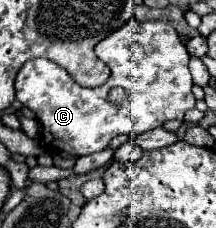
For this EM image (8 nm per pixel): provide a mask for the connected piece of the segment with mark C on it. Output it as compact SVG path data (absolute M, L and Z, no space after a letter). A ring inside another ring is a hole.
M136 18L128 20L122 28L106 36L100 44L94 48L95 54L108 64L110 78L100 88L82 88L78 86L64 68L58 64L46 60L46 58L34 58L26 62L18 76L16 76L16 100L20 100L26 108L30 108L36 114L36 120L42 126L42 144L48 152L66 152L70 156L86 156L92 152L98 152L110 144L110 140L118 134L138 136L142 132L154 130L162 126L168 120L182 120L184 112L194 108L194 94L192 94L192 76L188 70L188 50L180 42L180 36L176 30L166 22L138 22ZM112 88L124 88L126 100L122 104L114 104L110 100Z

